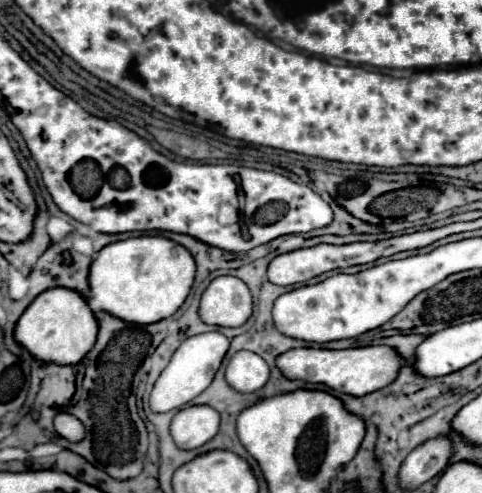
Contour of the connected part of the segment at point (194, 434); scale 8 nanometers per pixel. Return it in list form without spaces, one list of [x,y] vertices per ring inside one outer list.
[[[185,407],[171,421],[171,437],[179,449],[197,449],[219,431],[219,413],[213,407]]]

